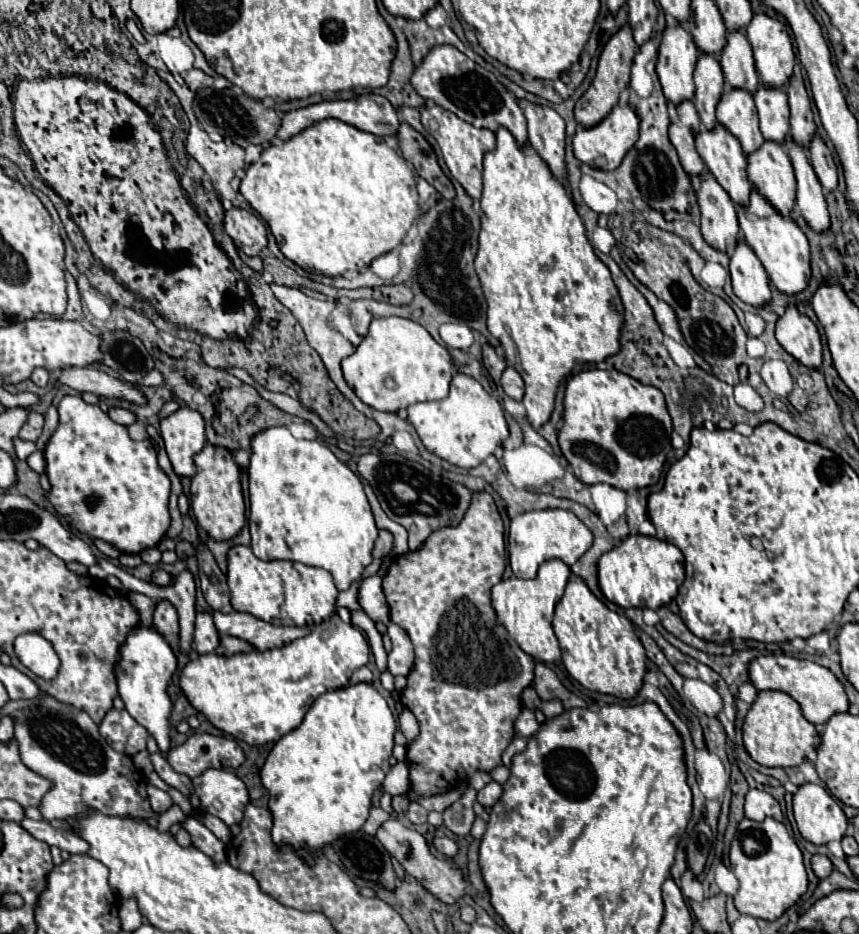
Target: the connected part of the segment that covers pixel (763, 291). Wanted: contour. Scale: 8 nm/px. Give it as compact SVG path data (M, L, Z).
M738 240L738 246L730 252L730 276L734 294L742 302L752 306L764 306L770 302L770 286L764 266L744 240Z

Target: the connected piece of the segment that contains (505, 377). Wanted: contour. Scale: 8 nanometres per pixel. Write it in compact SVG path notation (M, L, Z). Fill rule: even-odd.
M508 366L504 370L500 384L502 384L506 396L510 396L512 400L522 400L522 396L524 396L524 380L518 374L518 370L514 370L514 366Z

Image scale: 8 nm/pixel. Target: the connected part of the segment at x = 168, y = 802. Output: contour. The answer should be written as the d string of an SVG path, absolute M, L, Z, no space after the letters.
M148 784L148 798L150 798L150 804L152 804L156 814L164 814L174 804L168 792L164 792L164 790L160 790L160 788L152 786L152 784Z

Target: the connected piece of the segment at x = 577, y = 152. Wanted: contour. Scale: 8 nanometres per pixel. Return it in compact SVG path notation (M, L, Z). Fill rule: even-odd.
M624 104L624 106L614 106L612 112L602 120L598 122L596 126L592 128L584 128L580 126L574 134L574 156L594 168L600 168L600 170L614 170L620 166L624 154L634 146L634 142L638 140L638 134L640 134L640 122L642 118L638 118L638 112L630 106L630 104Z

